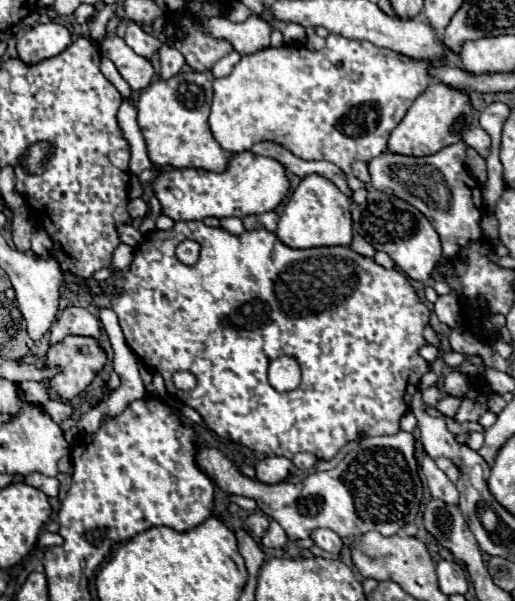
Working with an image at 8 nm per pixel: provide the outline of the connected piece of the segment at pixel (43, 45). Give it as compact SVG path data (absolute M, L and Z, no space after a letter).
M54 21L38 23L28 31L18 33L18 55L26 65L42 63L54 55L60 55L70 43L70 31Z

